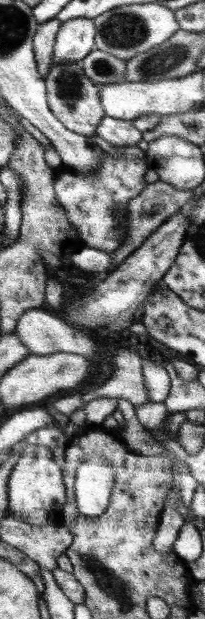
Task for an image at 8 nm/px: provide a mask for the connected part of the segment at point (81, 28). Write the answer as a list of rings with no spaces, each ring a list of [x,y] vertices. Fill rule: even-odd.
[[[74,17],[61,23],[53,48],[50,68],[58,63],[82,60],[94,49],[96,25],[88,17]]]

